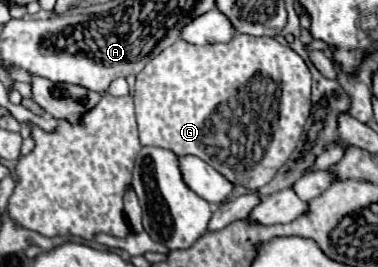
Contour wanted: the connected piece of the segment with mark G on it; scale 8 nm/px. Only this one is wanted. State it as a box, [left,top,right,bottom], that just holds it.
[135,35,311,191]

